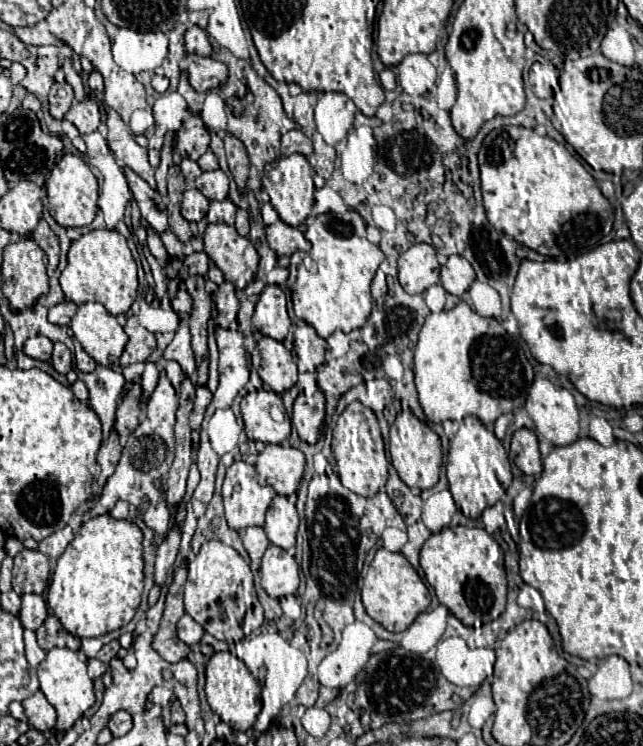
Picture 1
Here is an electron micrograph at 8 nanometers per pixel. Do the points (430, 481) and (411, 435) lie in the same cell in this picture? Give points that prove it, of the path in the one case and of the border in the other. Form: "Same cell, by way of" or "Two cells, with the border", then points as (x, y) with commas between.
Same cell, by way of (417, 458)

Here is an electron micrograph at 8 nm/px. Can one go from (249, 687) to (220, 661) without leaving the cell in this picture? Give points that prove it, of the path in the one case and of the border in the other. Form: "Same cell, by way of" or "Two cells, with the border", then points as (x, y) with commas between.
Same cell, by way of (240, 677)

